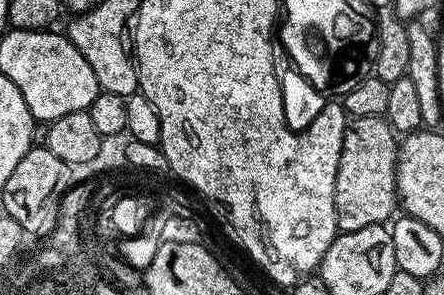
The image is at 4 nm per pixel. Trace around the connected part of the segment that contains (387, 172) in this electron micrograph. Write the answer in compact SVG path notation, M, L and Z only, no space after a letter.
M383 116L357 117L349 124L344 136L342 155L338 159L338 175L334 183L336 227L339 232L349 233L362 227L379 225L387 222L397 212L397 152L397 134Z

